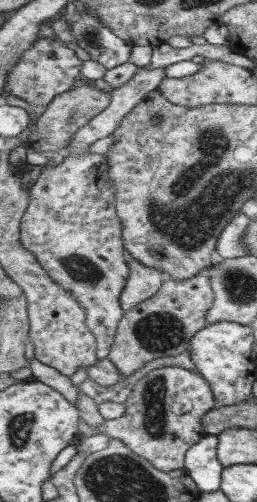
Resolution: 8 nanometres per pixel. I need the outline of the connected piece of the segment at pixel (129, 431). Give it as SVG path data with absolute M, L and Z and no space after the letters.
M178 366L150 370L134 384L125 404L127 410L122 417L105 420L99 427L92 427L81 419L80 439L107 435L122 440L134 453L165 472L184 469L187 451L207 435L204 417L217 407L214 390L207 379L194 370Z

